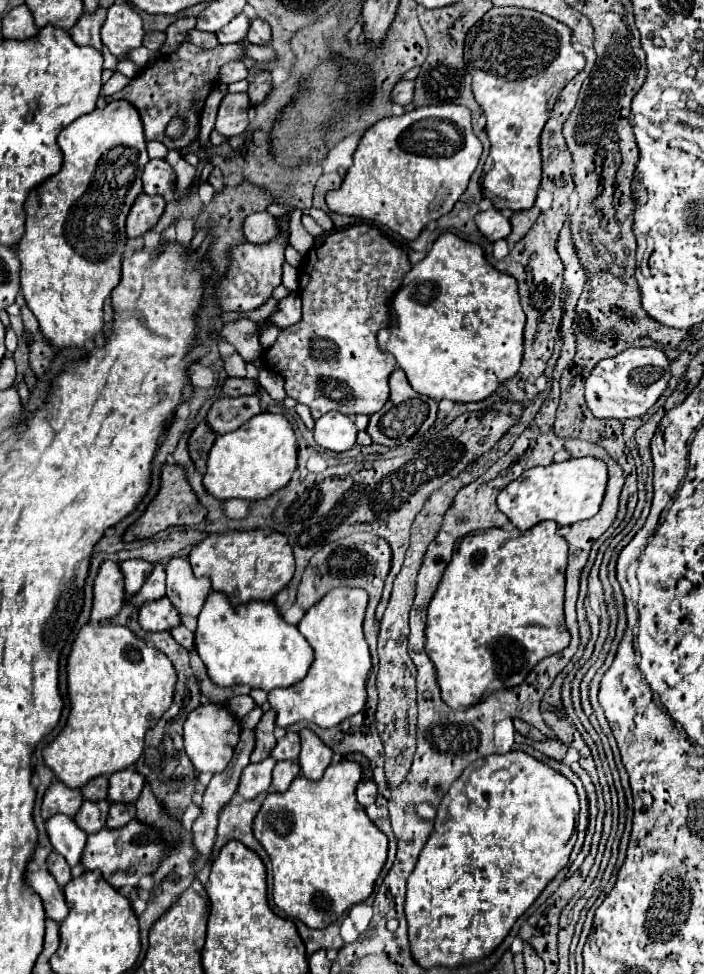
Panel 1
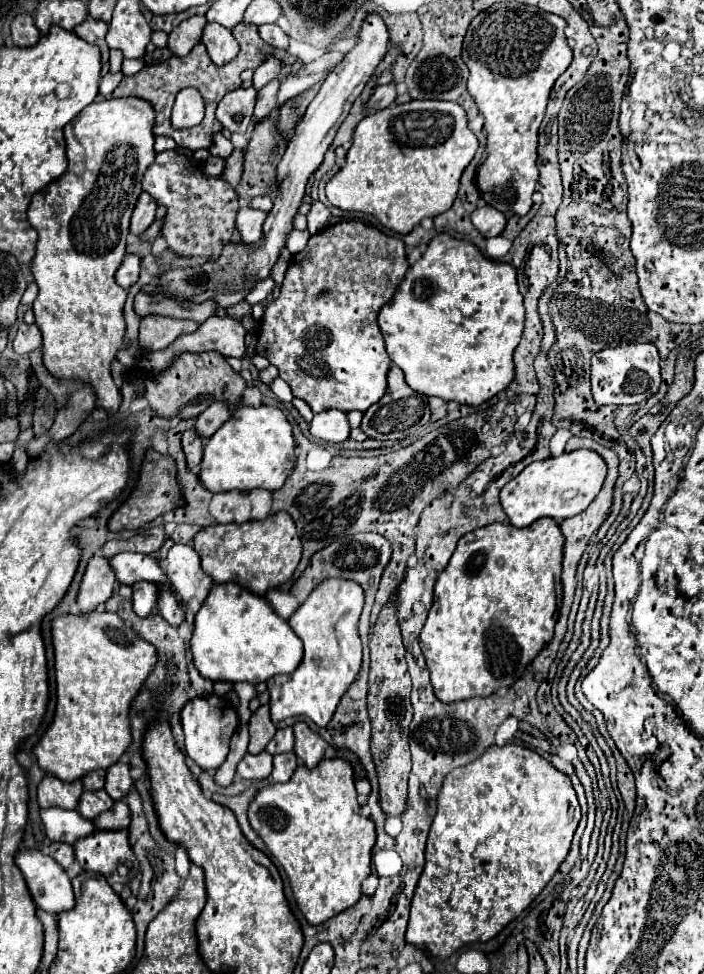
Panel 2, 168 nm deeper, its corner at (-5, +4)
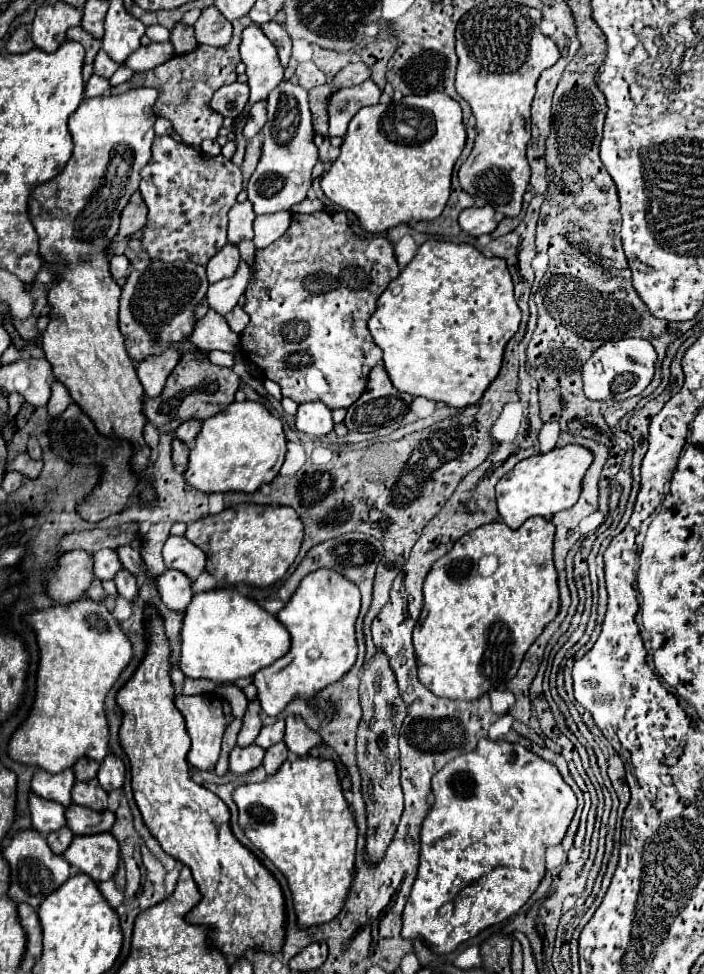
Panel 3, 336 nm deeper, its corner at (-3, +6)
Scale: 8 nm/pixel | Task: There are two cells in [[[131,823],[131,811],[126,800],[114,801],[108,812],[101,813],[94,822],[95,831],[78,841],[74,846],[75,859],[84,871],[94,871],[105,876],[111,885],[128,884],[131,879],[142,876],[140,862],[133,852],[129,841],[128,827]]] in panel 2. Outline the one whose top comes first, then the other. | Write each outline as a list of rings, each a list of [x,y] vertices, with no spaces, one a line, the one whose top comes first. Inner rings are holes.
[[[126,800],[114,801],[108,812],[101,813],[94,822],[95,828],[118,830],[128,829],[131,823],[131,811]]]
[[[95,828],[95,831],[78,841],[74,846],[75,859],[84,871],[94,871],[105,876],[111,885],[128,884],[131,879],[142,876],[140,862],[129,841],[128,829],[109,830]]]

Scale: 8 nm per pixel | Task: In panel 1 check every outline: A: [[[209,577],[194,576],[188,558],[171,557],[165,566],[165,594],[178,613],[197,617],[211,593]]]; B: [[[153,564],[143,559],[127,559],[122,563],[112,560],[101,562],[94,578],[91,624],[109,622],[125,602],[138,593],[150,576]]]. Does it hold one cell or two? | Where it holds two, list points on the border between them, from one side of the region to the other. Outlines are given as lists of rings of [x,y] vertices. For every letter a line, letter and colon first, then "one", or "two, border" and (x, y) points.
A: one
B: two, border (119, 564), (119, 570), (123, 577), (123, 590), (128, 598)

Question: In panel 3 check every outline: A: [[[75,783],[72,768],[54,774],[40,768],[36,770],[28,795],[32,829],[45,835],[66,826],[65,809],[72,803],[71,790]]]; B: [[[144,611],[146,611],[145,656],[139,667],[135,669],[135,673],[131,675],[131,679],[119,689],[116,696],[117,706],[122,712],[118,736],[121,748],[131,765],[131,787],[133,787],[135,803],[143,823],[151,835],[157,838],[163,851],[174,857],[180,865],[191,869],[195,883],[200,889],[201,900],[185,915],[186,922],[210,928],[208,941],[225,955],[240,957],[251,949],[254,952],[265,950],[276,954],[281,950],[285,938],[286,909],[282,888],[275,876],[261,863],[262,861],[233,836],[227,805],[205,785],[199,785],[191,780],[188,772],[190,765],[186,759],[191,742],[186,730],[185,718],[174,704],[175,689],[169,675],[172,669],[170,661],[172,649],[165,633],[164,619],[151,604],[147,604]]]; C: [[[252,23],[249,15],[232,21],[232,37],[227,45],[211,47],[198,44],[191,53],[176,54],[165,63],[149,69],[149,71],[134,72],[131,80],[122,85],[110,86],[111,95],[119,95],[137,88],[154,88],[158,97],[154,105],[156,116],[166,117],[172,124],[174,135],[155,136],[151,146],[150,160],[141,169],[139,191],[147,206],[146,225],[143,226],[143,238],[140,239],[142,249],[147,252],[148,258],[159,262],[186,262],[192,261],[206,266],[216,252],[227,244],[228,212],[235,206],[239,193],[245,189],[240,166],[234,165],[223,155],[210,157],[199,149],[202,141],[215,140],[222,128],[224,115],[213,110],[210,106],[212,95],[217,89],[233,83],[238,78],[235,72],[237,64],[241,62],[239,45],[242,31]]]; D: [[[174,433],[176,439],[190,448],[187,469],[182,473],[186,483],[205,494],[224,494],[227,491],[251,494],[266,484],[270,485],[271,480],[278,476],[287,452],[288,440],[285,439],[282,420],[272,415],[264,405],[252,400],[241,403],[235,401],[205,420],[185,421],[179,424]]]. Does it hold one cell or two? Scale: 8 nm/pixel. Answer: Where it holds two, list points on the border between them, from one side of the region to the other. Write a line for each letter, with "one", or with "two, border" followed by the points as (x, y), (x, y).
A: two, border (31, 791), (58, 802), (65, 807)
B: one
C: two, border (174, 136), (186, 143), (198, 148)
D: two, border (202, 420), (198, 433), (194, 438), (193, 446), (190, 448)

